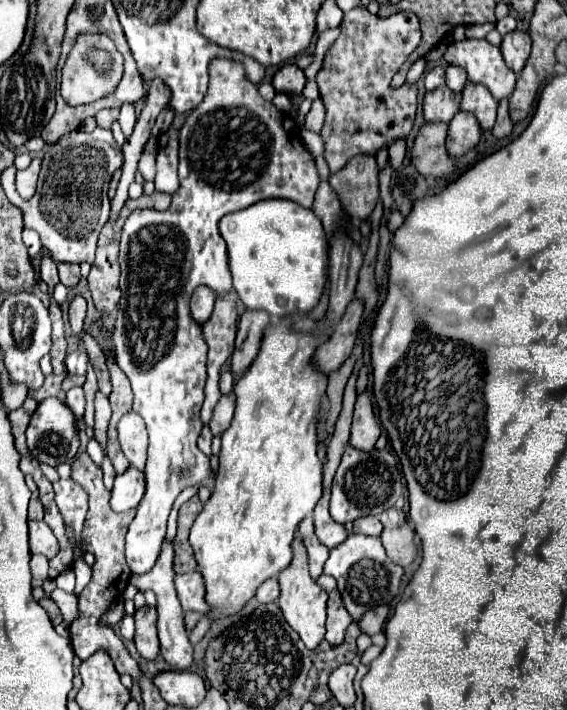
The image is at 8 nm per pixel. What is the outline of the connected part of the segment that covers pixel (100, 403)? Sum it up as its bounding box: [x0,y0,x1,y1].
[94,391,110,453]

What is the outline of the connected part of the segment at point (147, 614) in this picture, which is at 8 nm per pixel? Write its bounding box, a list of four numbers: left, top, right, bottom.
[134,607,160,659]

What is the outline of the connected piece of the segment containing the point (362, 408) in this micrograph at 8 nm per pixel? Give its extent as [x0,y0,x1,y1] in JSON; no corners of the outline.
[350,389,382,451]

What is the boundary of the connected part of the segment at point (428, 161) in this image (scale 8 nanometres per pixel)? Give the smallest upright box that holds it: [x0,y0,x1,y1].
[412,123,454,179]

